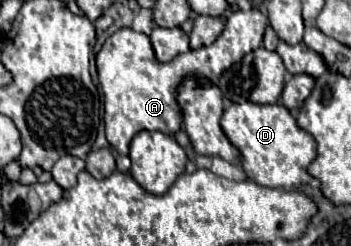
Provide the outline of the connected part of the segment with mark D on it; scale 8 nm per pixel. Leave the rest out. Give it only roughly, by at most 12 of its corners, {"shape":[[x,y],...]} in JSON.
{"shape":[[231,104],[221,128],[247,178],[309,184],[315,138],[283,104]]}

